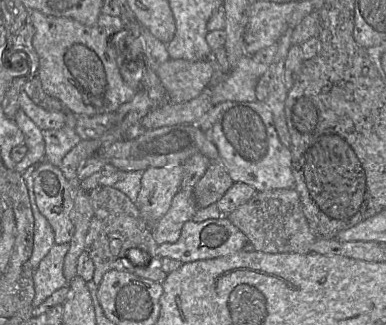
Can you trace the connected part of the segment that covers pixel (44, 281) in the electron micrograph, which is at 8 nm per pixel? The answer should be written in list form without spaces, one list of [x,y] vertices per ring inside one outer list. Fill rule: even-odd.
[[[55,244],[41,260],[33,274],[33,308],[38,307],[57,290],[69,285],[64,277],[64,260],[69,251],[69,244]]]

